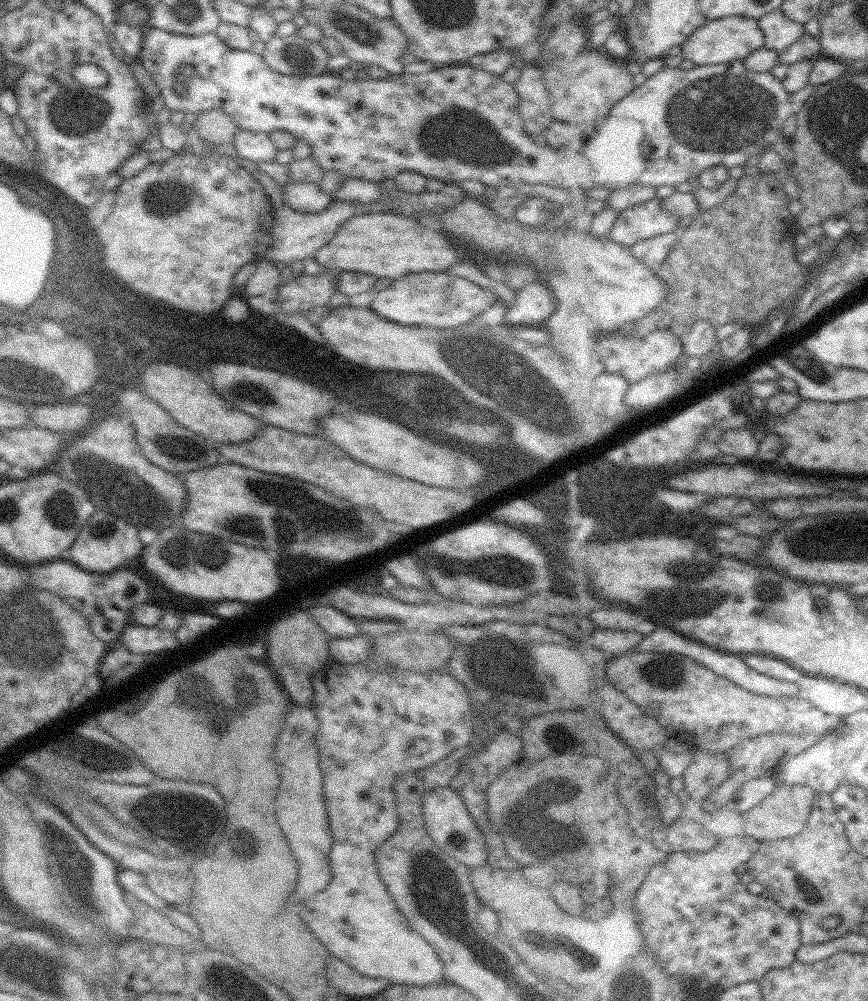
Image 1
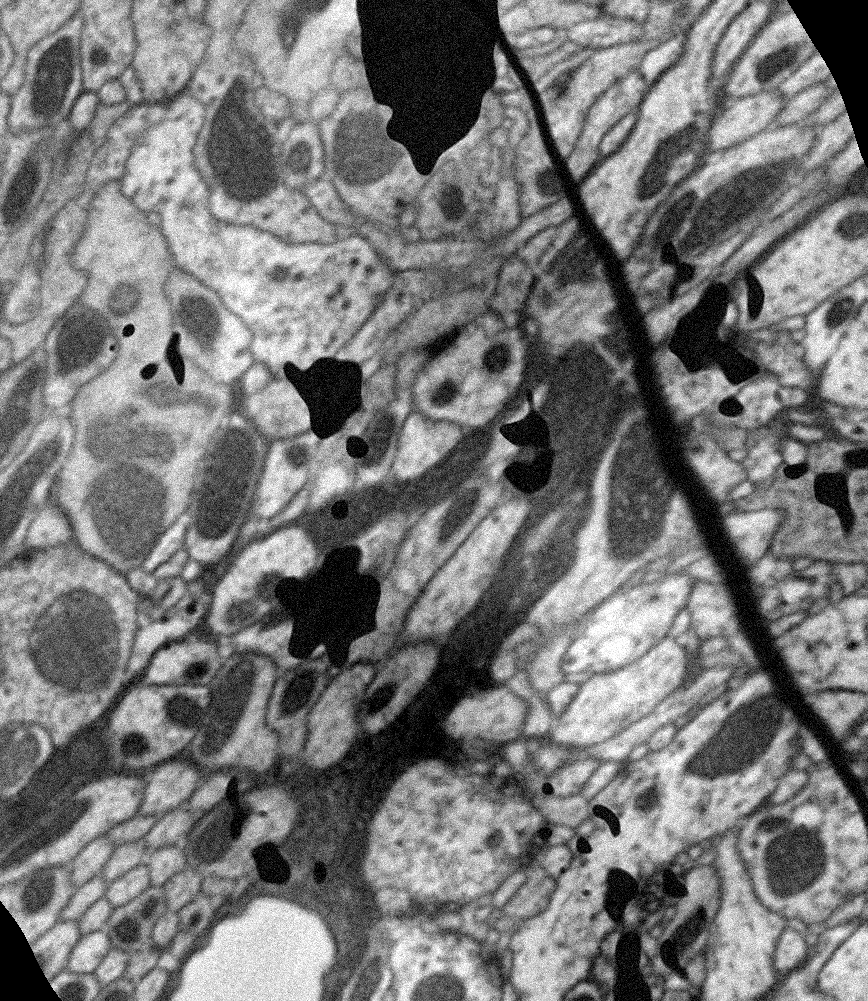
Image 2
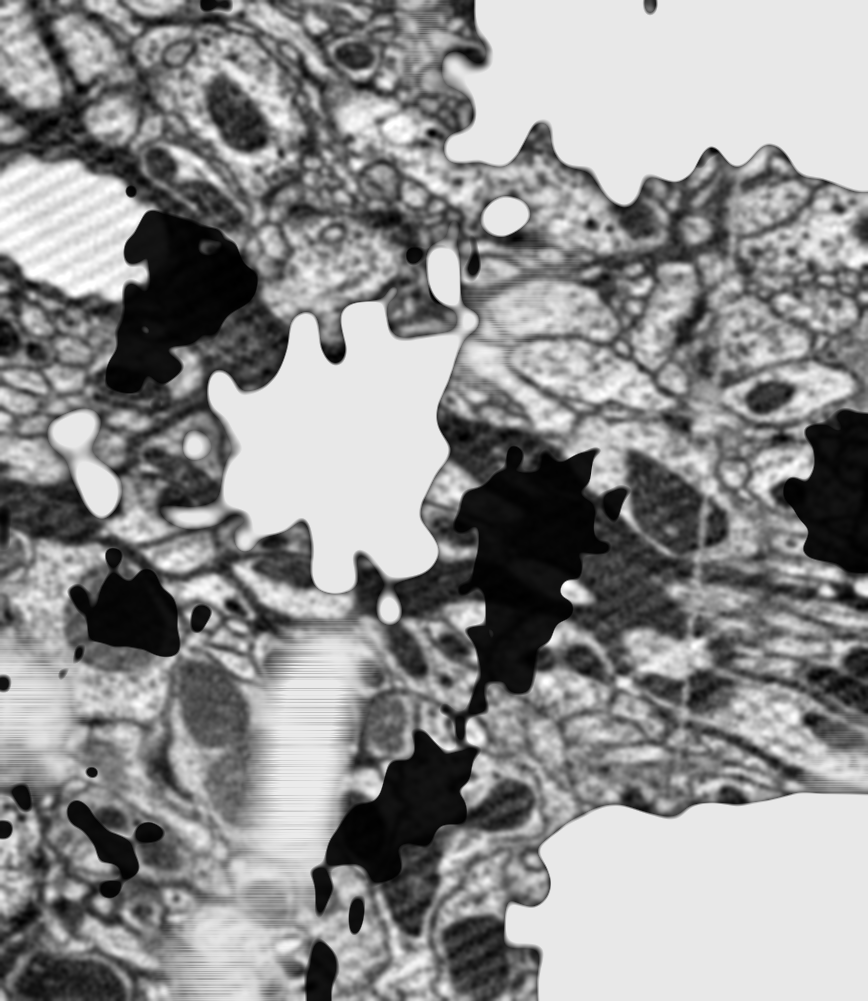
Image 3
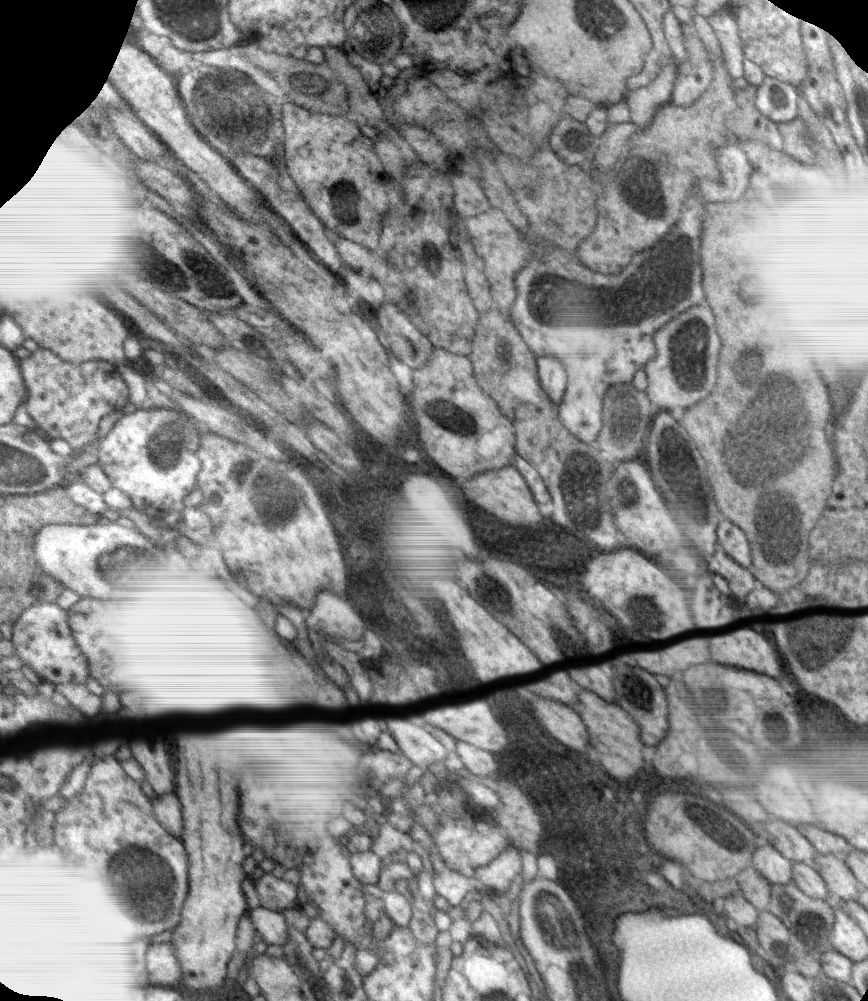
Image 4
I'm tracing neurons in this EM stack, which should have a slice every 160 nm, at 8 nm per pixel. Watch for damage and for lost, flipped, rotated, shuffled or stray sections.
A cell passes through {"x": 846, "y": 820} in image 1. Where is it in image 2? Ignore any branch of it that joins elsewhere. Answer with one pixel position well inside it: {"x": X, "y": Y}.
{"x": 625, "y": 0}

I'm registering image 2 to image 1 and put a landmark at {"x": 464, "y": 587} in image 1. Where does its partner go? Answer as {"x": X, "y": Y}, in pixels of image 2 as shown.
{"x": 460, "y": 356}

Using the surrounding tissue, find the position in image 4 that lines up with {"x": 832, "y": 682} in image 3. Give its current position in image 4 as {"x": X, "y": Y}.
{"x": 200, "y": 270}

